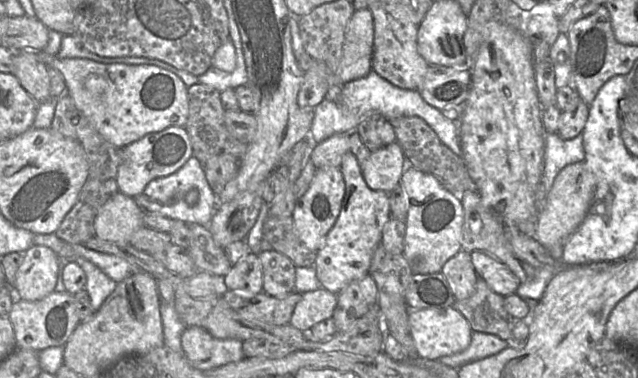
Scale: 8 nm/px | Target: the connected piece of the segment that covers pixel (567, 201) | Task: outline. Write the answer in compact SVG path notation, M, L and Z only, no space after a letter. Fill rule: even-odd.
M584 160L566 166L555 178L542 211L537 213L536 221L536 239L555 260L561 259L564 243L587 216L595 188L596 177Z

